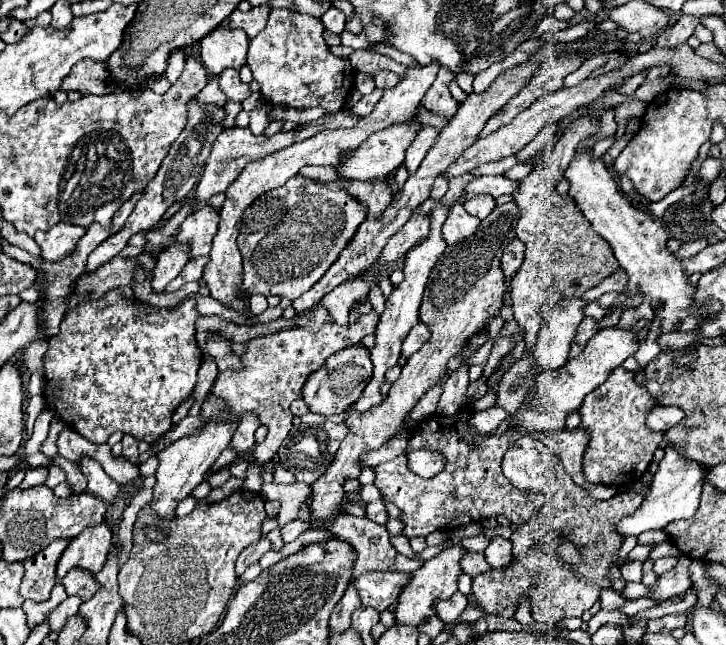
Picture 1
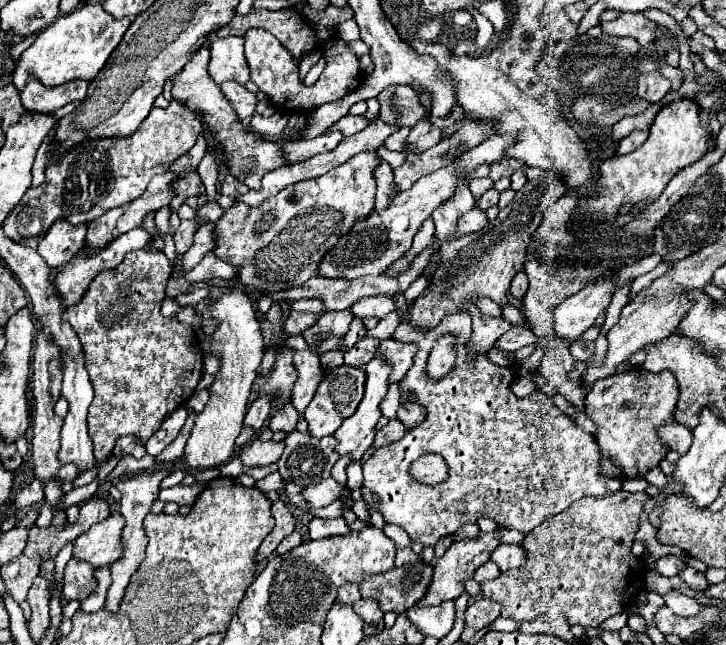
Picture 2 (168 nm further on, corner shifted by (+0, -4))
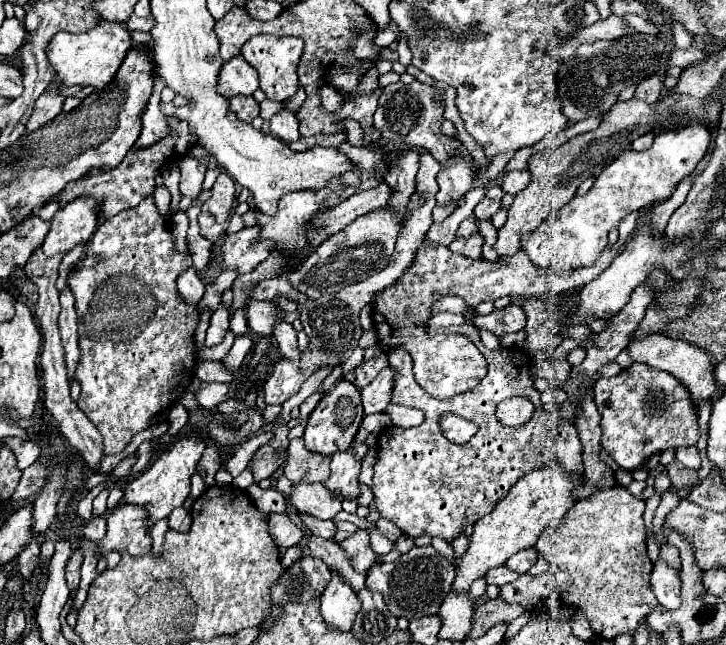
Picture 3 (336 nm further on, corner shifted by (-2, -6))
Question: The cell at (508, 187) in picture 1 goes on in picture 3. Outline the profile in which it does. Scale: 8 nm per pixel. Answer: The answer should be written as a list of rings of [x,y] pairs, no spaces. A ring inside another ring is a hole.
[[[484,198],[476,208],[474,208],[474,216],[478,220],[492,220],[492,216],[500,210],[500,202],[498,200],[490,200],[490,198]]]

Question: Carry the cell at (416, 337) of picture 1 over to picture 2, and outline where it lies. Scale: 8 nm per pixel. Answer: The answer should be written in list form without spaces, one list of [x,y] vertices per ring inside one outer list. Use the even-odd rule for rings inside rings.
[[[382,340],[380,350],[384,358],[392,364],[392,376],[390,382],[400,382],[408,368],[412,366],[414,354],[416,354],[416,344],[402,344],[398,340]]]

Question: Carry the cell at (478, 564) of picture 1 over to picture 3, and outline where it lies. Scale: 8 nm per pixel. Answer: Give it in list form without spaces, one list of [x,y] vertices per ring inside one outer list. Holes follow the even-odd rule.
[[[498,566],[498,568],[488,570],[486,582],[488,582],[488,584],[496,584],[496,586],[504,586],[504,584],[508,584],[508,582],[514,582],[518,576],[520,576],[520,574],[512,572],[508,566]]]

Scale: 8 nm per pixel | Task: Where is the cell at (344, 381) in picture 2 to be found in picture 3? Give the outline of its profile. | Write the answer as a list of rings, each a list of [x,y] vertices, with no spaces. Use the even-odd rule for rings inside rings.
[[[342,380],[338,386],[328,392],[316,406],[316,410],[310,414],[306,432],[304,432],[304,446],[312,452],[332,456],[338,450],[348,450],[352,446],[352,440],[360,428],[360,422],[364,418],[362,402],[360,402],[360,392],[354,384]]]

